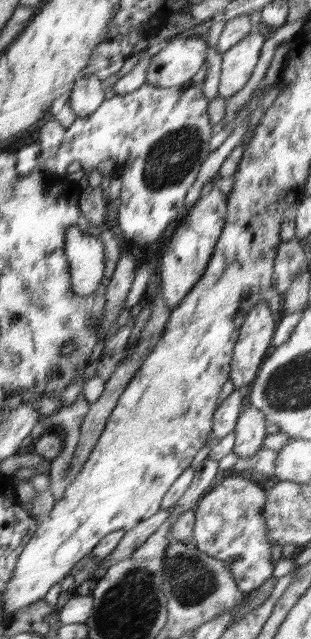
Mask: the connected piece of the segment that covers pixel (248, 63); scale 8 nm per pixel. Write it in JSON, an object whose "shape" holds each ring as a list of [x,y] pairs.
{"shape":[[[254,28],[238,44],[222,52],[219,78],[219,96],[222,99],[229,98],[246,86],[260,58],[264,42],[264,35]]]}

